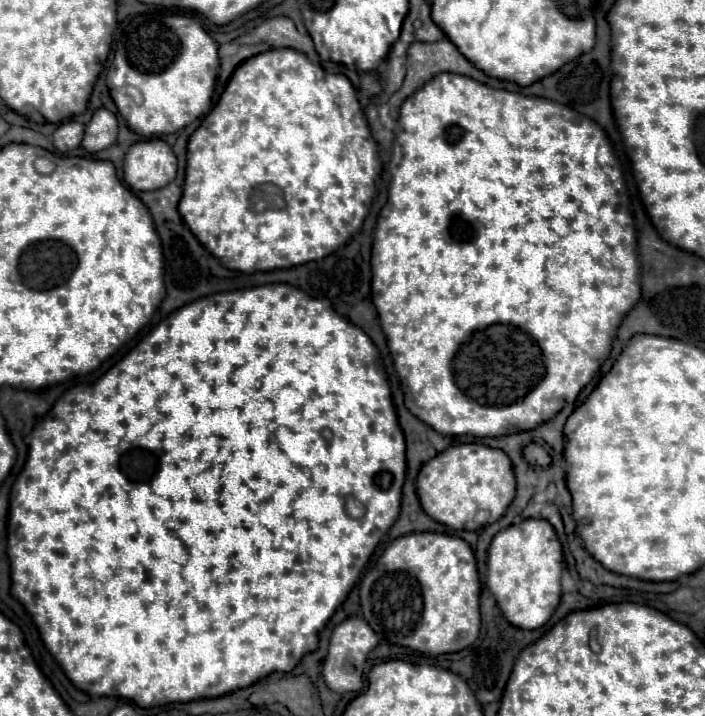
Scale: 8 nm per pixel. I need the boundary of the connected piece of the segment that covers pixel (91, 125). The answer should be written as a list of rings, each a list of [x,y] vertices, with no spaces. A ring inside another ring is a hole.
[[[98,108],[86,126],[82,148],[88,152],[100,152],[116,142],[116,134],[118,134],[116,116],[106,108]]]

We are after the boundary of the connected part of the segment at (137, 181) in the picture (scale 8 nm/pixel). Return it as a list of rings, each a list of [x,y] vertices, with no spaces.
[[[140,140],[124,156],[124,180],[132,190],[156,190],[176,176],[176,156],[160,140]]]

